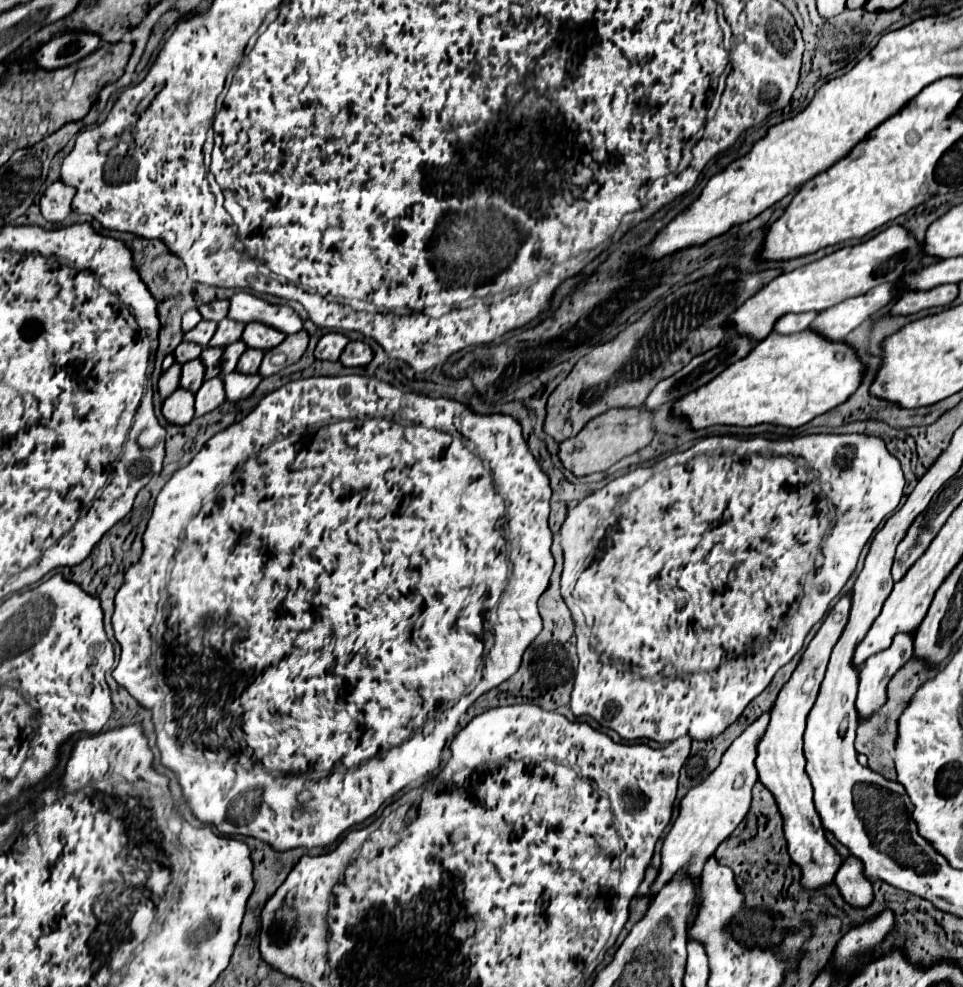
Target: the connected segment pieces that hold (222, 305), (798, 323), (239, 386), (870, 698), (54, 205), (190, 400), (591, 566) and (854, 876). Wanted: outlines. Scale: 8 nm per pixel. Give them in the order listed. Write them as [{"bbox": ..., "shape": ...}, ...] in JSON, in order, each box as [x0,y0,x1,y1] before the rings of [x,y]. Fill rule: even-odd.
[{"bbox":[198,300,228,322],"shape":[[[216,300],[212,304],[208,302],[208,304],[200,306],[198,310],[200,310],[200,314],[202,314],[204,320],[220,322],[220,320],[224,320],[228,316],[228,300]]]},{"bbox":[774,312,816,334],"shape":[[[806,312],[806,314],[786,314],[782,316],[776,326],[774,332],[778,334],[794,334],[794,332],[802,332],[808,328],[808,324],[812,322],[812,318],[816,318],[814,312]]]},{"bbox":[224,372,262,402],"shape":[[[232,372],[224,376],[224,384],[226,384],[226,400],[230,402],[238,402],[248,398],[256,386],[260,384],[262,376],[260,374],[240,374],[240,372]]]},{"bbox":[856,634,914,718],"shape":[[[896,634],[890,648],[870,656],[860,668],[860,686],[856,698],[856,710],[862,718],[872,716],[886,704],[886,686],[890,678],[900,670],[914,654],[914,634]]]},{"bbox":[40,182,74,222],"shape":[[[54,182],[50,184],[42,198],[40,198],[40,210],[42,210],[42,216],[50,222],[60,222],[64,220],[68,214],[70,214],[70,202],[74,198],[74,188],[72,186],[66,186],[64,182]]]},{"bbox":[162,388,194,424],"shape":[[[178,388],[172,392],[162,406],[162,414],[172,424],[186,424],[194,416],[194,394],[190,390]]]},{"bbox":[560,434,904,744],"shape":[[[812,434],[801,438],[795,436],[793,440],[789,437],[779,438],[776,440],[784,441],[783,456],[750,454],[752,443],[750,448],[749,440],[732,442],[728,438],[705,437],[685,452],[669,456],[667,460],[672,466],[658,464],[658,472],[646,478],[641,478],[638,474],[642,468],[636,468],[636,472],[630,472],[625,477],[620,476],[608,482],[592,496],[578,502],[578,506],[568,512],[568,518],[564,520],[560,530],[560,538],[562,538],[560,544],[566,558],[564,572],[562,572],[562,598],[572,610],[572,616],[574,612],[582,612],[584,616],[584,626],[576,626],[580,664],[576,670],[572,702],[570,702],[572,714],[576,718],[590,716],[600,726],[606,726],[618,732],[620,738],[624,740],[646,738],[660,744],[674,742],[680,736],[692,736],[694,740],[708,740],[712,736],[722,734],[732,722],[738,720],[738,716],[750,704],[750,700],[754,700],[770,684],[778,668],[788,664],[792,656],[802,648],[810,628],[826,616],[828,604],[840,594],[842,586],[854,572],[858,556],[864,544],[870,540],[876,526],[886,516],[890,516],[900,502],[902,490],[904,490],[904,474],[902,474],[900,462],[886,450],[880,438],[864,436],[864,434]],[[820,544],[822,544],[824,564],[816,570],[808,592],[802,592],[804,582],[810,578],[810,570],[814,568],[814,558],[820,552]]]},{"bbox":[834,858,872,908],"shape":[[[846,858],[834,882],[844,902],[852,904],[852,908],[868,908],[872,904],[872,884],[864,878],[864,864],[858,858]]]}]

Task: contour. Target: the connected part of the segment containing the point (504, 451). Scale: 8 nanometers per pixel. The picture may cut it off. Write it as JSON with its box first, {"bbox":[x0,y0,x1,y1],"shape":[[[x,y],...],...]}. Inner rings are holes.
{"bbox":[112,376,554,850],"shape":[[[318,376],[318,378],[302,378],[296,382],[288,382],[282,388],[270,392],[266,398],[260,400],[260,404],[240,422],[234,422],[232,426],[228,426],[226,430],[218,432],[214,438],[210,438],[206,442],[206,446],[192,458],[192,462],[178,470],[168,482],[166,486],[160,490],[152,516],[148,520],[148,528],[144,532],[144,552],[140,556],[140,562],[130,566],[124,582],[116,594],[114,600],[114,614],[112,614],[112,628],[114,628],[114,638],[120,642],[122,646],[122,654],[120,654],[120,662],[116,666],[116,670],[112,672],[114,680],[124,686],[144,708],[148,708],[152,712],[152,722],[156,726],[156,746],[162,754],[162,764],[168,766],[170,770],[174,770],[174,774],[178,776],[178,782],[184,790],[184,796],[190,802],[190,810],[192,814],[208,826],[214,826],[220,834],[226,836],[252,836],[258,838],[262,842],[268,842],[274,850],[292,850],[298,846],[304,848],[322,848],[322,846],[330,846],[332,842],[338,840],[340,834],[344,834],[346,830],[354,828],[356,824],[368,820],[370,816],[374,816],[378,812],[378,808],[390,800],[394,794],[398,794],[402,788],[406,788],[408,784],[412,784],[418,778],[424,778],[428,774],[432,774],[438,766],[440,766],[440,752],[446,746],[448,736],[452,736],[460,716],[464,714],[464,710],[484,692],[492,690],[494,684],[502,684],[504,680],[508,680],[522,662],[522,654],[524,650],[530,646],[530,642],[540,634],[542,630],[542,618],[538,614],[538,598],[540,594],[548,588],[548,580],[554,568],[554,558],[550,552],[550,544],[552,544],[552,532],[548,528],[548,512],[550,512],[550,482],[548,482],[548,474],[544,474],[536,462],[536,458],[528,452],[528,446],[522,438],[522,428],[520,424],[504,414],[490,414],[490,416],[480,416],[470,412],[464,404],[456,402],[456,400],[448,400],[448,398],[428,398],[428,396],[420,396],[414,392],[402,392],[378,378],[370,378],[370,376]],[[510,544],[510,560],[512,560],[512,574],[508,578],[508,568],[504,562],[504,546]],[[168,584],[168,602],[166,602],[166,620],[162,622],[158,634],[152,634],[152,626],[154,626],[154,618],[156,618],[156,610],[158,610],[158,602],[160,602],[160,592],[165,590]],[[496,608],[496,622],[492,626],[492,634],[494,634],[494,646],[490,648],[490,652],[484,658],[484,636],[486,636],[486,626],[488,626],[488,618],[492,614],[492,610]],[[484,662],[484,674],[480,684],[474,688],[474,692],[464,694],[464,690],[468,688],[468,684],[472,682],[478,666],[482,666]],[[452,702],[464,702],[464,706],[454,706],[454,712],[458,714],[458,718],[452,716],[452,710],[448,710],[452,706]]]}

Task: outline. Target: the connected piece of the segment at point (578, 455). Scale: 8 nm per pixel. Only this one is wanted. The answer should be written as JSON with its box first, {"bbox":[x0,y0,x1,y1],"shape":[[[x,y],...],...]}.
{"bbox":[558,408,654,476],"shape":[[[628,408],[628,410],[608,410],[596,418],[592,418],[580,434],[560,442],[558,458],[574,476],[588,476],[594,472],[606,472],[618,460],[642,450],[654,438],[652,432],[652,412],[642,408]]]}

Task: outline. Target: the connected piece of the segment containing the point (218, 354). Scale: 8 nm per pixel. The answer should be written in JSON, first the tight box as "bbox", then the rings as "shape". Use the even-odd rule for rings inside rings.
{"bbox":[200,348,224,378],"shape":[[[204,348],[202,350],[202,356],[200,360],[204,362],[206,366],[206,378],[214,378],[220,374],[220,358],[222,358],[222,352],[224,348]]]}

